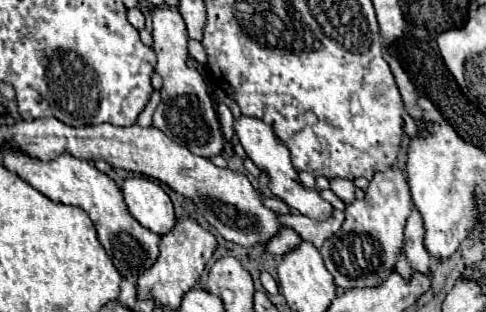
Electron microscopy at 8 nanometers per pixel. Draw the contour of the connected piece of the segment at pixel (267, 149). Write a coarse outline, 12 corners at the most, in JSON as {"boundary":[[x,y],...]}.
{"boundary":[[257,117],[235,119],[249,159],[271,191],[311,219],[329,219],[331,203],[301,185],[289,149]]}

